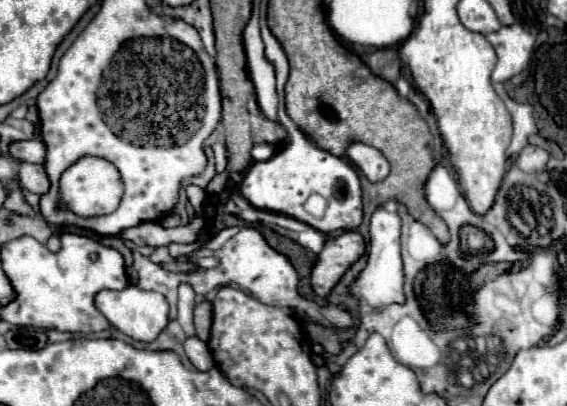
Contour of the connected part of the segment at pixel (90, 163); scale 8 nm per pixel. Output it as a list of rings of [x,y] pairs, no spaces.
[[[83,156],[75,164],[71,164],[59,180],[59,210],[73,212],[81,218],[109,214],[119,206],[123,198],[123,180],[119,170],[105,158]]]

